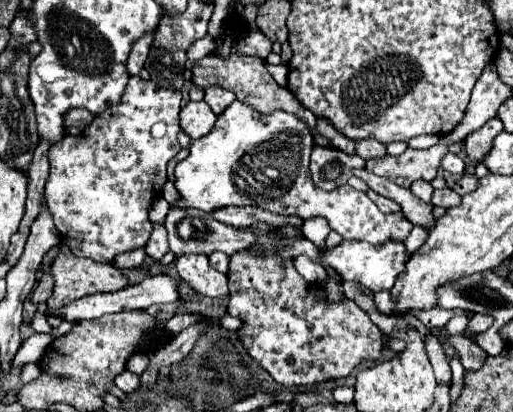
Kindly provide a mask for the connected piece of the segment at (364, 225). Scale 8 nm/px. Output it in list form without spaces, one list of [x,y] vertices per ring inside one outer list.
[[[233,101],[227,107],[227,111],[219,115],[211,133],[207,137],[201,137],[199,141],[193,141],[189,147],[189,155],[177,163],[173,175],[175,175],[175,189],[179,193],[179,199],[173,203],[173,207],[199,209],[211,213],[215,209],[223,209],[231,205],[235,207],[255,205],[279,215],[297,215],[303,219],[325,217],[331,229],[337,231],[343,239],[367,241],[371,245],[381,245],[387,241],[403,241],[405,235],[409,235],[411,223],[403,215],[381,213],[377,205],[371,199],[367,199],[365,193],[355,191],[349,185],[343,185],[333,191],[317,191],[317,187],[313,187],[309,179],[311,151],[313,151],[313,135],[309,135],[305,123],[297,121],[295,115],[289,115],[285,111],[275,111],[273,115],[265,115],[241,101]]]

